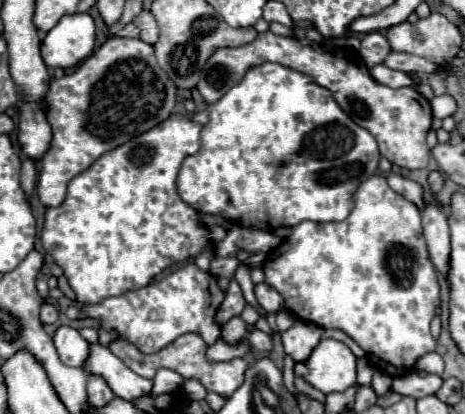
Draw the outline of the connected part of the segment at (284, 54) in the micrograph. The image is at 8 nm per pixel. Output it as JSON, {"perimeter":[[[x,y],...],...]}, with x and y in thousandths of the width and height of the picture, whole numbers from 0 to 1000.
{"perimeter":[[[572,75],[559,80],[551,99],[533,109],[469,118],[434,167],[426,220],[443,249],[460,249],[495,210],[503,210],[542,157],[559,157],[568,147],[589,147],[611,162],[637,167],[654,181],[667,181],[684,205],[705,210],[723,229],[723,244],[735,254],[735,263],[761,287],[761,297],[770,297],[804,326],[817,374],[830,379],[839,394],[869,408],[908,408],[920,399],[925,355],[916,350],[916,326],[929,307],[929,268],[920,239],[912,239],[912,229],[890,220],[886,210],[843,215],[809,200],[791,181],[791,167],[766,123],[714,118],[710,128],[671,114],[667,99],[606,89],[589,85],[585,75]]]}

